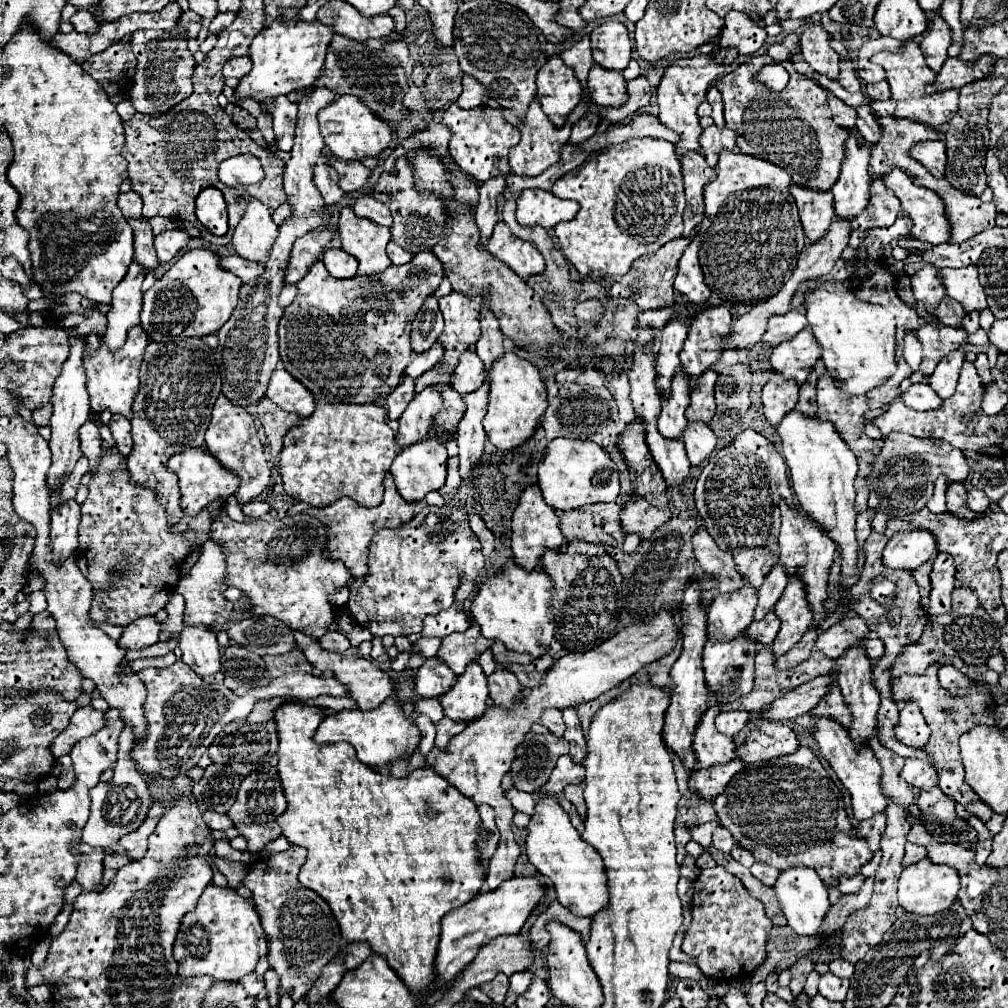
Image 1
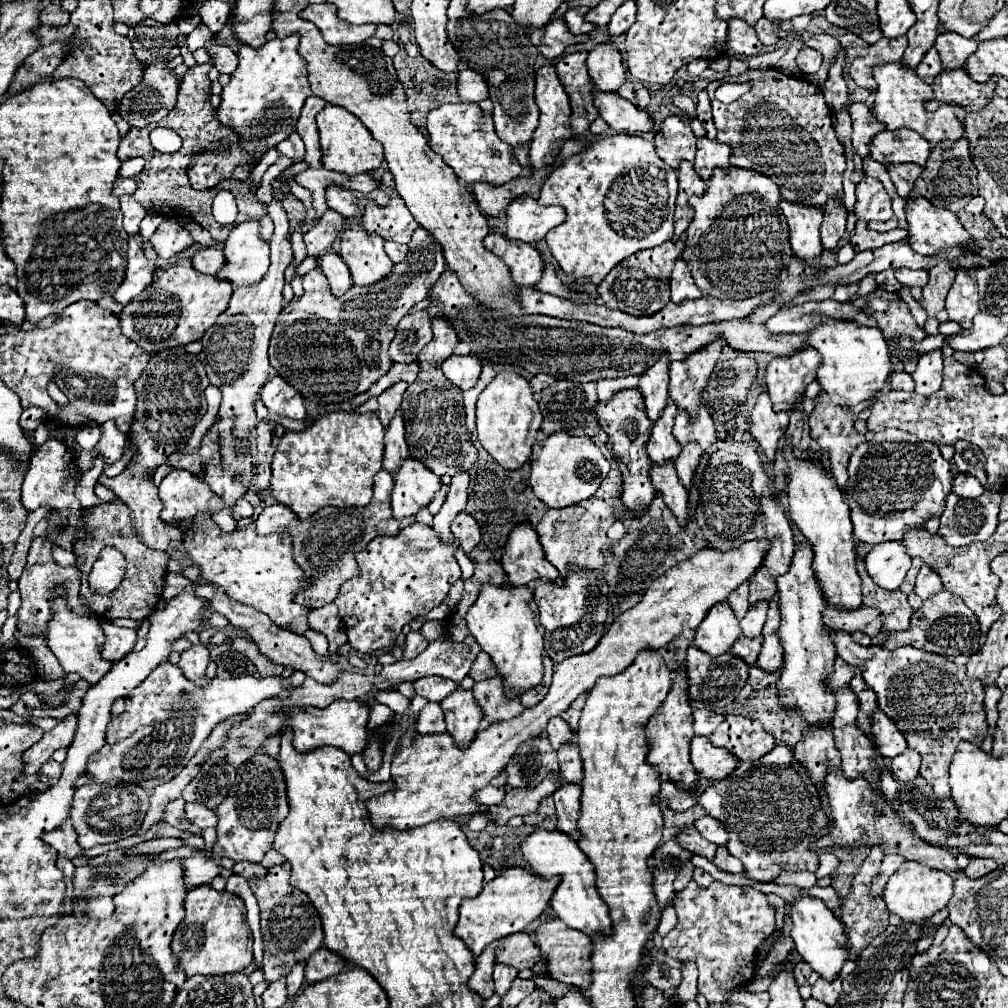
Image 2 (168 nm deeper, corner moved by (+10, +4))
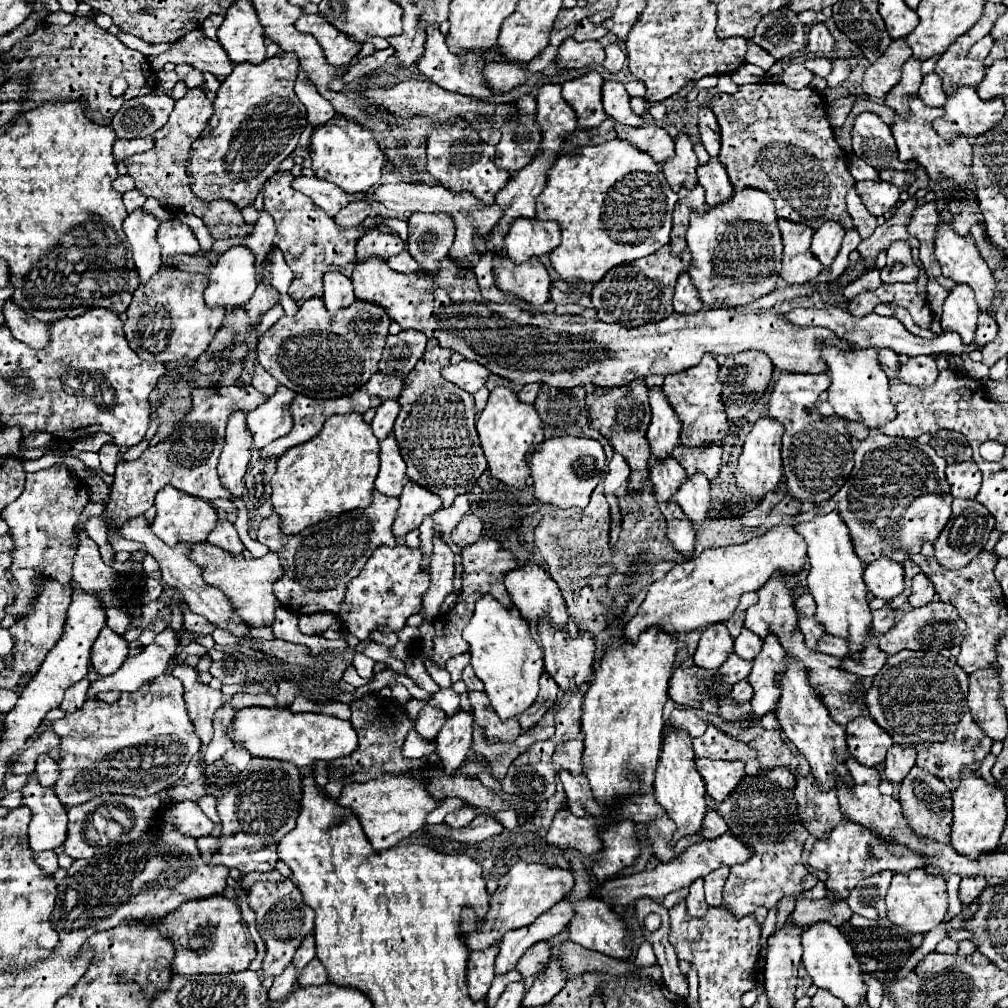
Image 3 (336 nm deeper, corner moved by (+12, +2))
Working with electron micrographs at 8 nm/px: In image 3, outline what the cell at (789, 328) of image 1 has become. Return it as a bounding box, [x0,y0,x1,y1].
[785,307,975,357]

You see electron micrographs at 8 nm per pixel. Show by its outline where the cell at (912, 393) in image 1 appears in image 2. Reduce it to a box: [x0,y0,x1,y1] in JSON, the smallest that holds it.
[891,371,915,391]

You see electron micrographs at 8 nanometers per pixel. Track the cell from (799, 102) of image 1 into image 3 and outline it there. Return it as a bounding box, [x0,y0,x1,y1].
[709,83,855,231]

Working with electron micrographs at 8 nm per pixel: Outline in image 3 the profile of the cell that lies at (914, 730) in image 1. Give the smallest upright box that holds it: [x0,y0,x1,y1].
[845,717,893,767]

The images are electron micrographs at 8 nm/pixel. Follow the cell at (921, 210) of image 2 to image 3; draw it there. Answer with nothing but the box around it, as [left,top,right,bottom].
[935,223,995,313]

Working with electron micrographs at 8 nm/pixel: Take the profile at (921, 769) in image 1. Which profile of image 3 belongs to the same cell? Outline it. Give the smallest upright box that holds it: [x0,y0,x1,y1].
[885,745,915,783]

